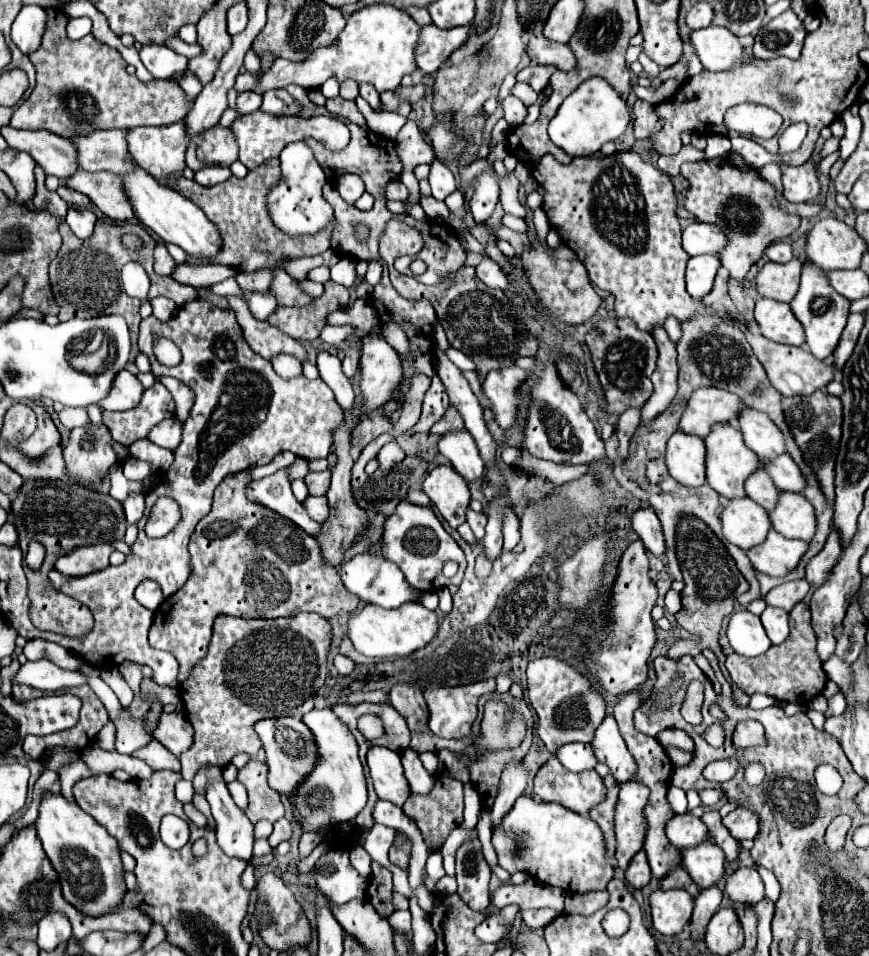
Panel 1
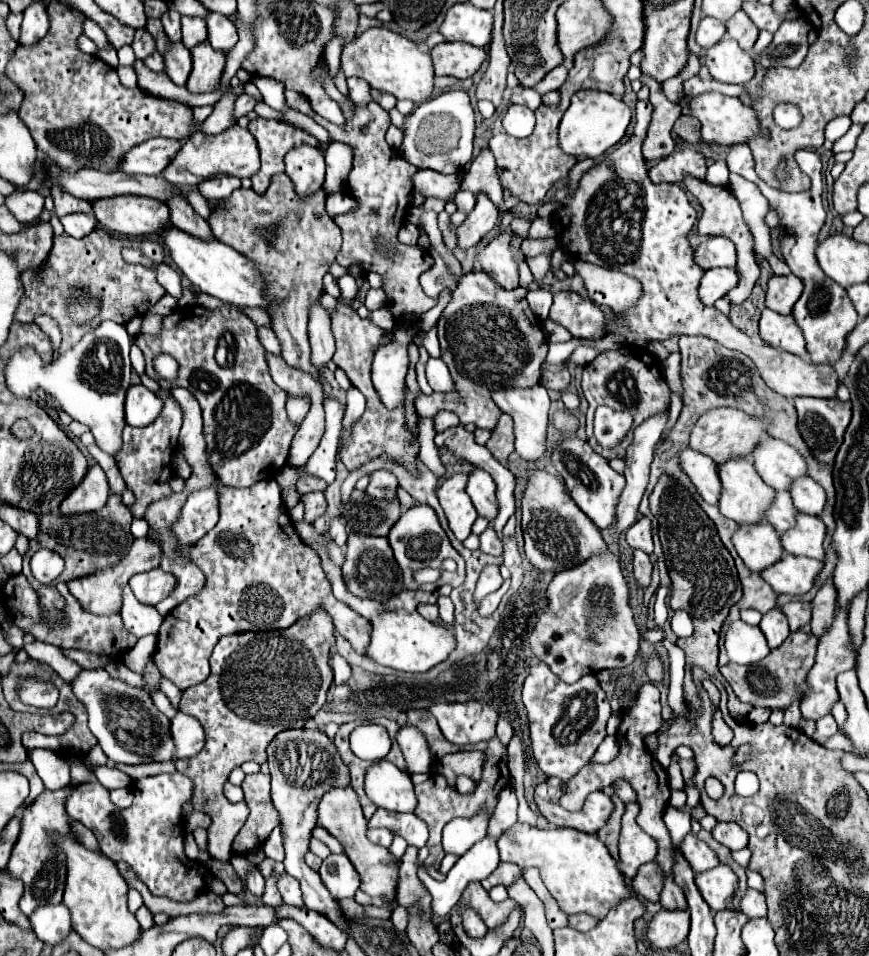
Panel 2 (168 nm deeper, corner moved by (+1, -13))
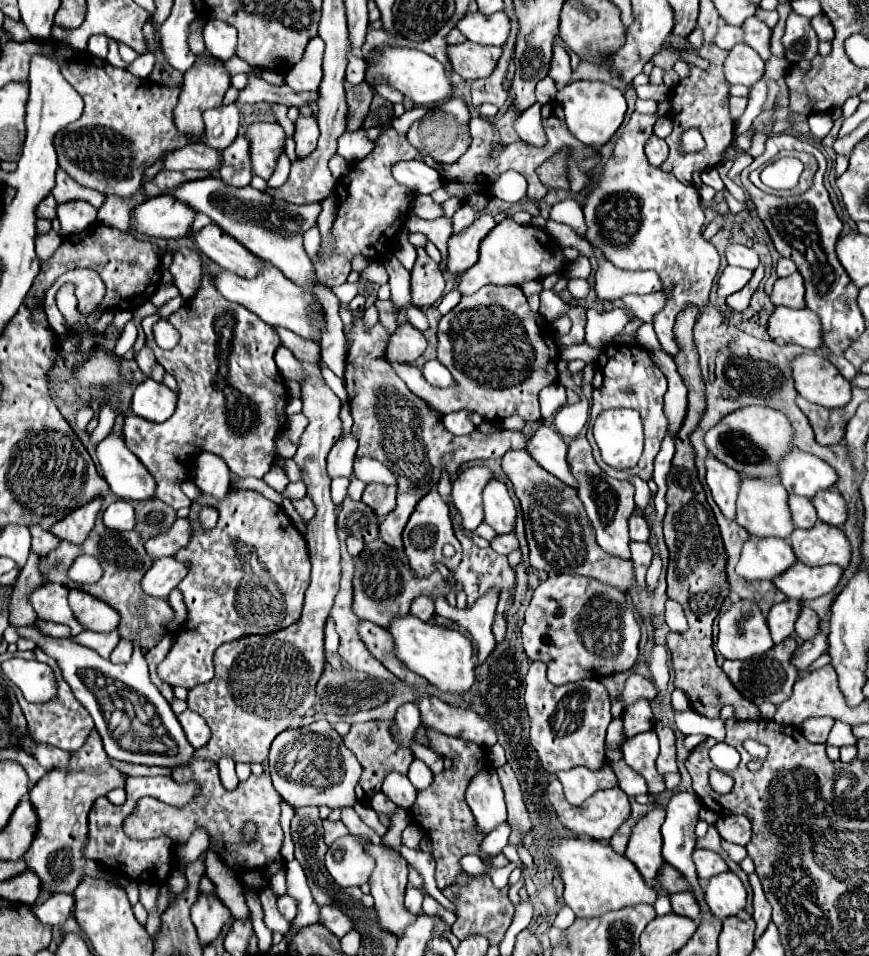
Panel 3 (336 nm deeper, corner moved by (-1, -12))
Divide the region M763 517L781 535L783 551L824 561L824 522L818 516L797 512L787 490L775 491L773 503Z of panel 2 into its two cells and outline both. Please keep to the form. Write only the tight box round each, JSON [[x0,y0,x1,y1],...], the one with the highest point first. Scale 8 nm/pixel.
[[763,490,796,535],[781,512,826,561]]

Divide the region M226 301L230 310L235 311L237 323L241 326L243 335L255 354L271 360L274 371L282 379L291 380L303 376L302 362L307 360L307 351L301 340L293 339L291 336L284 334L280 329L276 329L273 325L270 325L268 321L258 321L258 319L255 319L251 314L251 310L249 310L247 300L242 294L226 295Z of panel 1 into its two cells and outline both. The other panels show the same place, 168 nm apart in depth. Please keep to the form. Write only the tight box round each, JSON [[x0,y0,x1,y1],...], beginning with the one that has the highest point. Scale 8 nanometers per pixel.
[[226,294,307,362],[270,354,303,380]]

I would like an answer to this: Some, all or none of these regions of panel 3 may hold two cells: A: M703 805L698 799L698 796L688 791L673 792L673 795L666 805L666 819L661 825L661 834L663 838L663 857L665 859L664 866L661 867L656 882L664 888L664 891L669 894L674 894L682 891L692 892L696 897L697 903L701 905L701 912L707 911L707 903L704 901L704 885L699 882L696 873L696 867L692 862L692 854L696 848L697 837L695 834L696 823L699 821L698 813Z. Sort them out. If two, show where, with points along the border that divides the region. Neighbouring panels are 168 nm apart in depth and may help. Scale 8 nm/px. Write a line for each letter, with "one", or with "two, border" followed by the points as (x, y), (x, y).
A: two, border (665, 863), (671, 864), (682, 875), (691, 887), (691, 891)

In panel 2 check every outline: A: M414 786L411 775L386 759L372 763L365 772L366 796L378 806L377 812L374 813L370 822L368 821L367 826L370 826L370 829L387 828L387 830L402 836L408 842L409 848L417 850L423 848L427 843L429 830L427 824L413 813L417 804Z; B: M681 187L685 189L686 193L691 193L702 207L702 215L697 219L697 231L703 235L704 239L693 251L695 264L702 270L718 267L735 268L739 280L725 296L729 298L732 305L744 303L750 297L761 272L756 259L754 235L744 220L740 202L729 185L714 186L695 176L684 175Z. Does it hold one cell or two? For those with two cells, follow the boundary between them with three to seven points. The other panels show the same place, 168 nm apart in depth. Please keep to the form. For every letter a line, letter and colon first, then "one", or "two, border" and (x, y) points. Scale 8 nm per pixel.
A: two, border (378, 808), (382, 807), (389, 811), (412, 813)
B: two, border (704, 237), (710, 235), (727, 237), (733, 243), (736, 251), (735, 267)

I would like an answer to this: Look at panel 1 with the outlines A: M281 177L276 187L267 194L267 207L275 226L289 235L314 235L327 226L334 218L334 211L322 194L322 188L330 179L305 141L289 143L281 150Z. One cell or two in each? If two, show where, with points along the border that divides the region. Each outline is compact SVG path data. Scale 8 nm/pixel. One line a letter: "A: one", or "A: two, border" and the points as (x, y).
A: one

